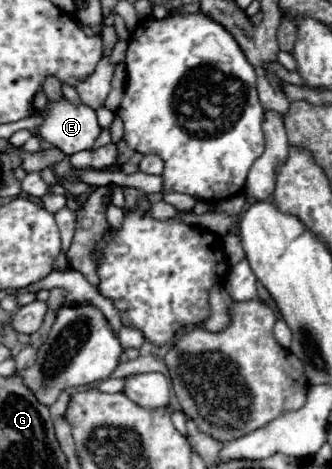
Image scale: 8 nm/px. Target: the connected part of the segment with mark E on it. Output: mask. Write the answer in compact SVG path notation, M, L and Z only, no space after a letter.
M44 89L38 91L38 95L34 95L32 101L32 115L42 115L42 125L38 127L36 135L46 139L48 143L52 143L54 147L62 149L66 155L78 153L82 149L90 149L90 145L96 141L96 137L100 135L100 125L96 121L96 113L94 109L90 109L88 105L74 105L68 99L60 99L60 101L50 101L44 93Z

